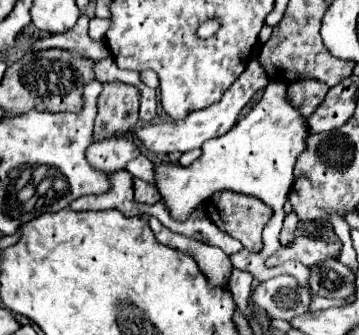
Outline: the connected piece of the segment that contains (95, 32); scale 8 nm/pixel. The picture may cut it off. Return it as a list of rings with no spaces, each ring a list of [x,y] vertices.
[[[100,18],[90,20],[90,38],[92,40],[102,40],[106,30],[108,30],[108,20],[100,20]]]

